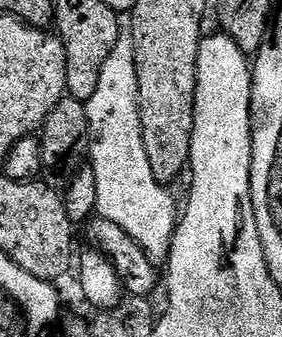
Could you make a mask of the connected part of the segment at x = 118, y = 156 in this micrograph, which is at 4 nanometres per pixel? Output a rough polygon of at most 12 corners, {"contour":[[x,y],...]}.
{"contour":[[134,38],[86,104],[97,214],[170,258],[180,218],[152,173],[138,112]]}

